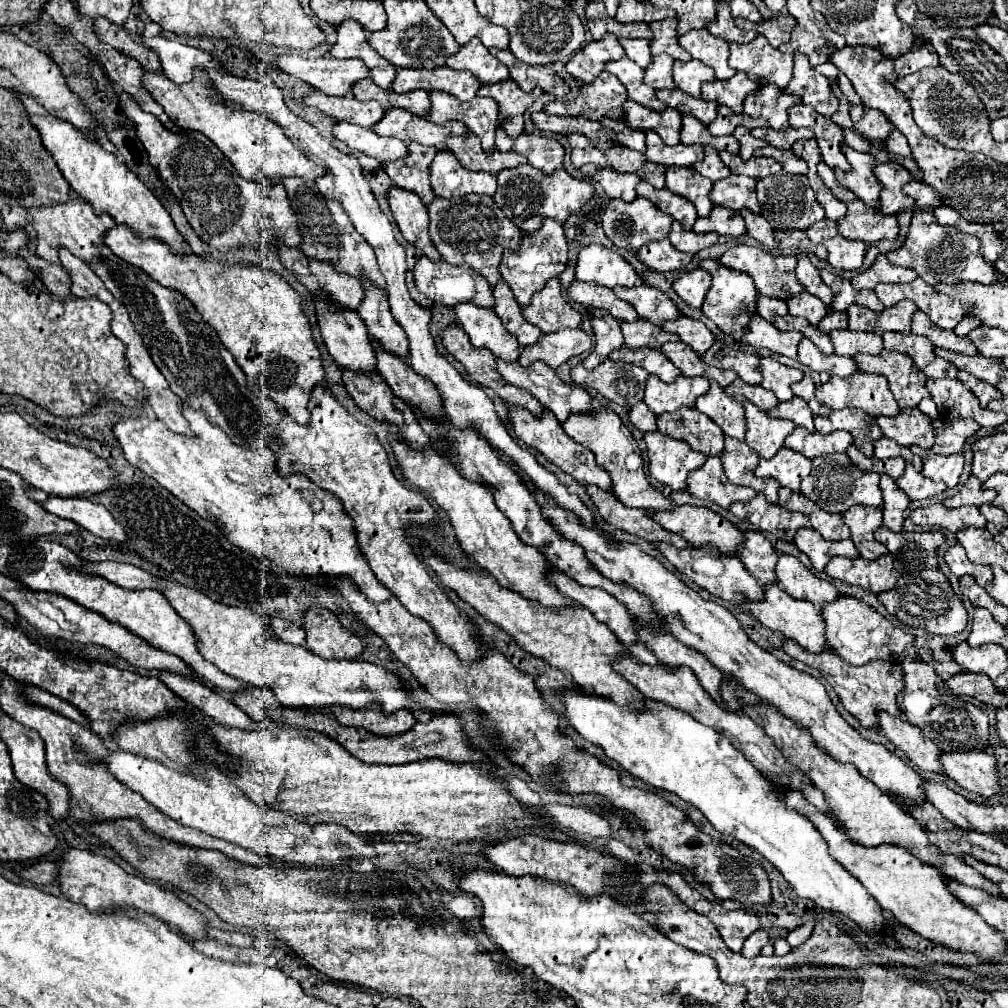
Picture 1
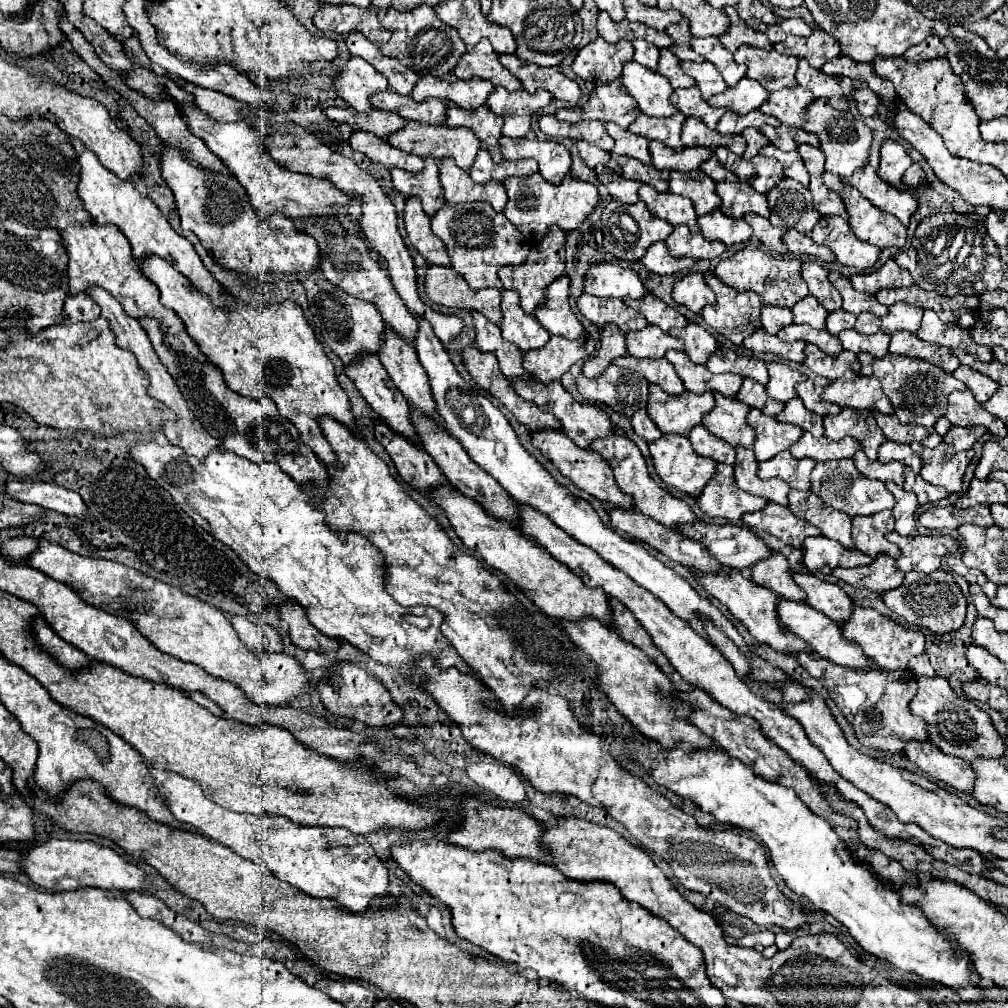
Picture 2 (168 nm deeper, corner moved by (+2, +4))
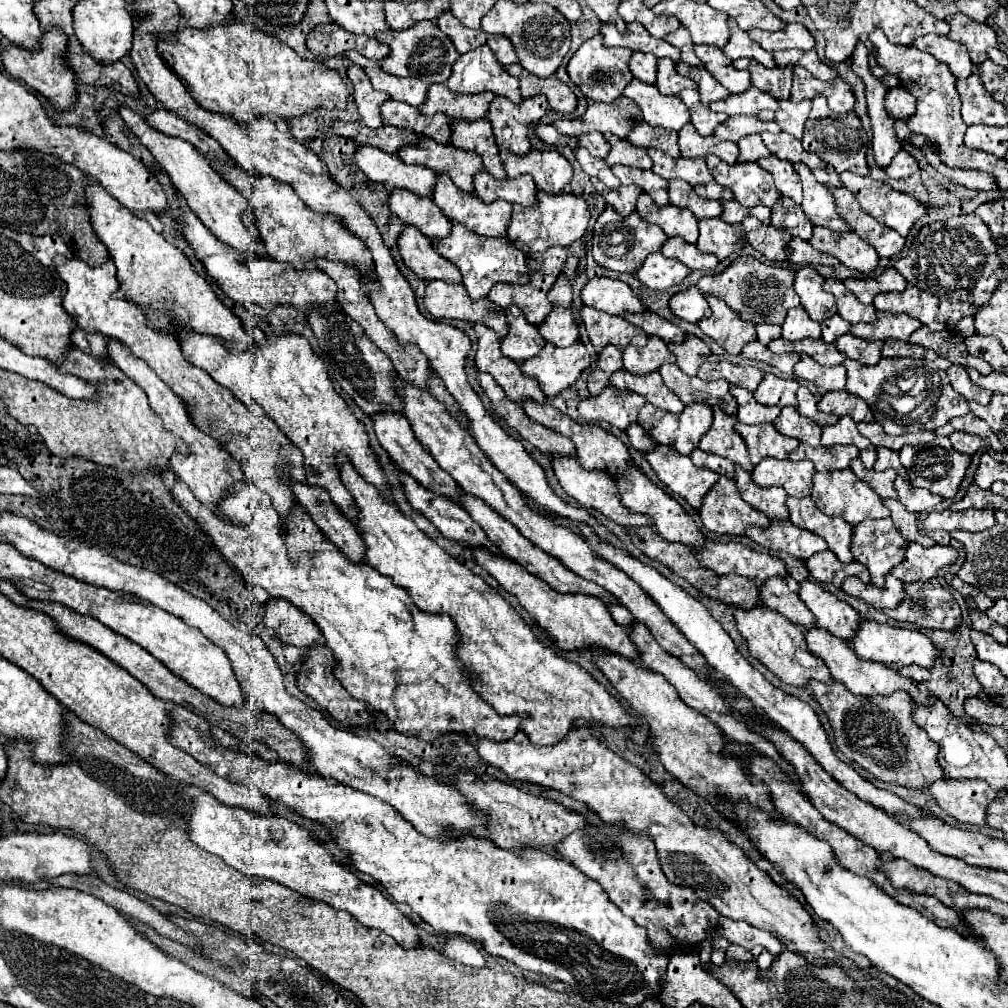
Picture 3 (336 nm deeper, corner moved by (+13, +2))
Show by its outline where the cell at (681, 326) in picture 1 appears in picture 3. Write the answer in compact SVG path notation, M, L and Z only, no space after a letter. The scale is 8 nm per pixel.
M687 334L681 344L667 342L667 348L675 354L677 366L679 366L687 376L695 376L697 370L699 370L699 366L711 356L709 346L707 346L701 338L693 336L693 334Z

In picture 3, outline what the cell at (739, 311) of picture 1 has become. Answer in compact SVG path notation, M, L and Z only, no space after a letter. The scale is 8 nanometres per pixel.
M707 296L711 306L711 316L701 318L699 328L713 338L727 354L739 354L743 344L755 340L755 326L751 322L743 322L739 314L735 314L723 300Z

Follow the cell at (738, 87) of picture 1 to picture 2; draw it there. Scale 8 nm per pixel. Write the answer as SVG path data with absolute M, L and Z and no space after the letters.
M744 78L738 86L726 88L726 92L712 96L708 100L710 106L724 106L738 114L748 114L750 110L760 108L768 100L768 90L762 88L758 82Z

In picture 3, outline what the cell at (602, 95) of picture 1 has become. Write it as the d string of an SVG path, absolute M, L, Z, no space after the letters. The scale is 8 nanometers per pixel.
M617 98L613 104L593 102L583 114L583 122L591 124L591 130L611 132L625 138L637 124L643 122L641 110L629 98Z

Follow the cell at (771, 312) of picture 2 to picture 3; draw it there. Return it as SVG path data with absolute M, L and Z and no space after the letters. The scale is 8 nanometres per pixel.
M759 324L757 326L757 340L761 342L761 344L769 344L771 340L775 340L775 338L779 338L781 336L781 326L767 326L767 324Z

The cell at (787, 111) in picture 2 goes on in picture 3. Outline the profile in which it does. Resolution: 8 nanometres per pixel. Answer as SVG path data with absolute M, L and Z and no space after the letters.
M779 100L779 110L775 112L775 122L779 124L779 128L783 132L789 132L795 138L801 138L803 124L809 116L809 110L811 110L809 100L803 100L797 104L791 100Z

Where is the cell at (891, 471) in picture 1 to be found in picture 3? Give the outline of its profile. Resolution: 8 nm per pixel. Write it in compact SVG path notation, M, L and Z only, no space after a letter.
M855 458L855 462L851 462L851 470L859 476L859 479L871 484L873 490L882 499L895 498L897 499L897 492L893 487L894 481L897 477L897 472L894 469L887 469L882 472L875 472L867 470L859 458Z

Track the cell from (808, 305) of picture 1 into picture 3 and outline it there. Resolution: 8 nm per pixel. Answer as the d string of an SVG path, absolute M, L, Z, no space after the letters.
M795 306L787 312L783 322L783 338L801 340L801 338L821 338L819 322L811 320L801 306Z

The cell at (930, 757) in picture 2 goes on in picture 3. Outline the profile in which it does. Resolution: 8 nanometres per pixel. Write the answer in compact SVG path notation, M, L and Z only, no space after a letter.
M943 778L927 786L927 792L947 814L967 824L985 824L987 804L997 798L997 790L991 790L987 782L967 778L959 782Z

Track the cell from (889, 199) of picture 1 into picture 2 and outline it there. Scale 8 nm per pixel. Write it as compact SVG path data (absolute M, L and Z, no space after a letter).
M886 138L882 142L882 150L880 150L880 170L878 176L890 184L894 184L896 188L906 190L906 186L902 184L902 174L906 172L906 168L912 164L912 158L908 156L908 152L904 150L902 144L898 144L896 140Z

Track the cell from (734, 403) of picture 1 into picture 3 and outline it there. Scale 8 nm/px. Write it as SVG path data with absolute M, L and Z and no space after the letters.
M713 406L713 424L707 430L707 434L703 434L699 448L705 452L723 456L751 472L753 464L749 460L747 446L745 446L741 434L733 428L735 422L737 422L735 416L727 414L725 410L719 410L719 406Z

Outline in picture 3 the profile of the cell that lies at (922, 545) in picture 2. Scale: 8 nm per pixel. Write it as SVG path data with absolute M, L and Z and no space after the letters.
M909 544L905 550L905 560L891 570L901 582L927 582L937 574L941 566L953 564L957 560L957 550L951 546L931 546L923 548L919 544Z

